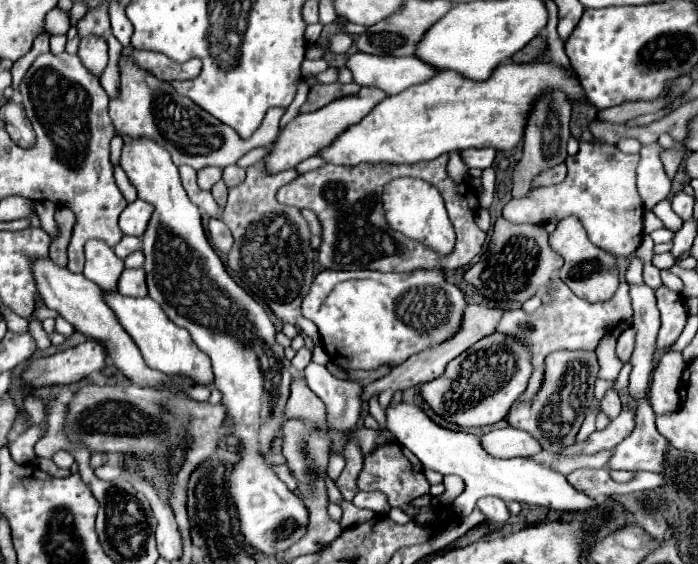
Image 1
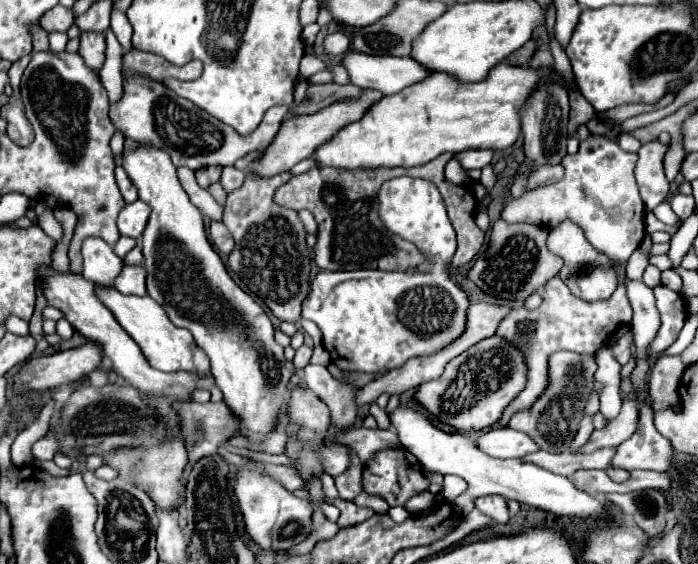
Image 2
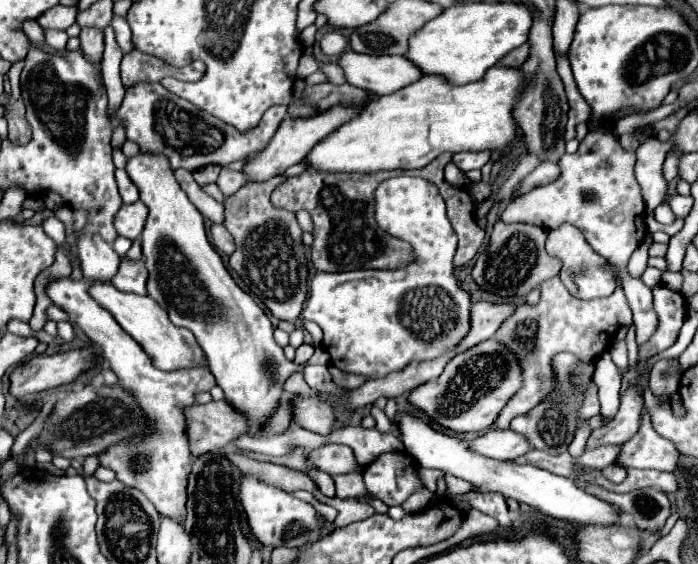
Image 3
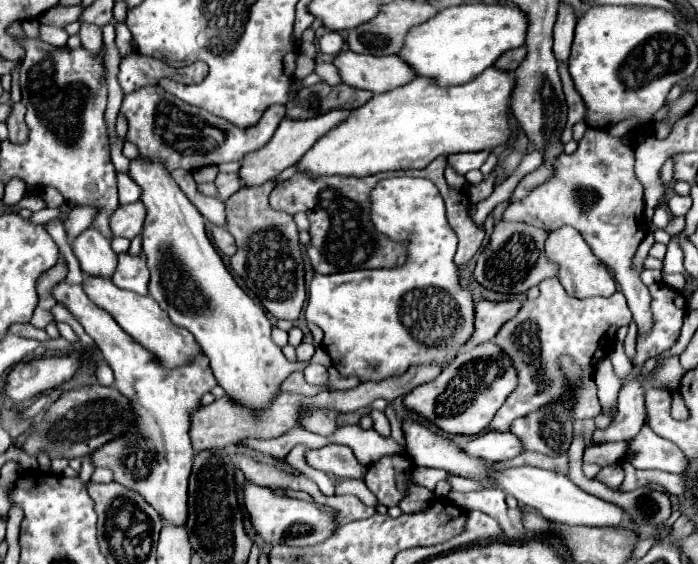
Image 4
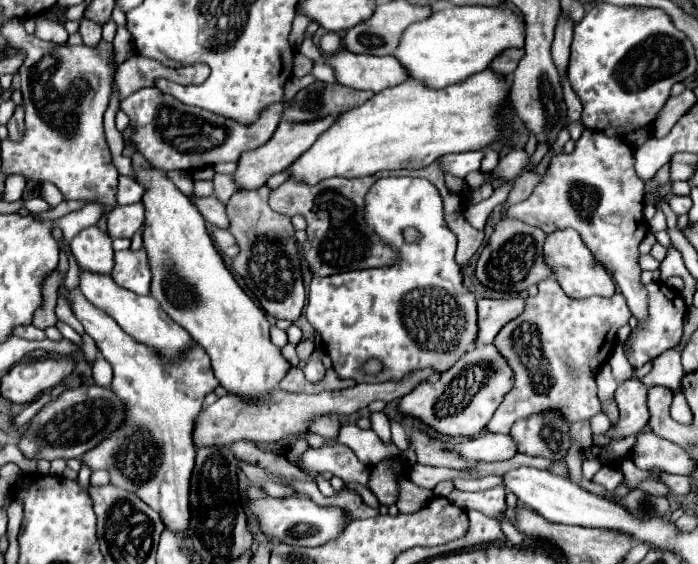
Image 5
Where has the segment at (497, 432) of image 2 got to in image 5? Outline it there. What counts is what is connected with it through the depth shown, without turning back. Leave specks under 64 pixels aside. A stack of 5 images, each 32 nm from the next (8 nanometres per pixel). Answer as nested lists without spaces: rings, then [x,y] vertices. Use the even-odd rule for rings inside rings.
[[[480,434],[466,442],[458,442],[452,446],[456,456],[464,456],[464,460],[472,462],[500,462],[508,460],[516,454],[514,440],[508,434]]]

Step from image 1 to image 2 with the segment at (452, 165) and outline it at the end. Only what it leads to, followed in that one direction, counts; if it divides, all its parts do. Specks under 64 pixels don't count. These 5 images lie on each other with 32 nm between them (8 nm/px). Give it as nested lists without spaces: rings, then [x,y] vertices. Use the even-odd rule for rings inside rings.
[[[452,158],[448,164],[446,164],[446,176],[448,176],[448,180],[452,180],[452,184],[466,184],[468,182],[468,176],[466,176],[466,172],[462,170],[462,166]]]

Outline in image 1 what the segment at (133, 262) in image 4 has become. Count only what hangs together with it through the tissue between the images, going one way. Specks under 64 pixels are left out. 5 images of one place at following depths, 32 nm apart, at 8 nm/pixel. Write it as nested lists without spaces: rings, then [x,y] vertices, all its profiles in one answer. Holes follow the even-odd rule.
[[[124,268],[118,280],[118,292],[124,296],[146,296],[146,272],[144,268]]]

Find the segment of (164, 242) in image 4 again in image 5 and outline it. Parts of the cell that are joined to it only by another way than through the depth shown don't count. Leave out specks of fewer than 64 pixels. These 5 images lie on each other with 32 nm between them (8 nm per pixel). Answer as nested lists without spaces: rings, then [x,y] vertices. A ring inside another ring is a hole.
[[[138,168],[134,172],[136,180],[146,186],[142,198],[146,208],[142,236],[152,268],[150,294],[176,324],[186,328],[190,336],[204,346],[216,378],[228,392],[254,398],[278,388],[290,364],[280,354],[280,348],[270,342],[270,322],[264,310],[246,296],[228,272],[206,232],[204,218],[162,170]]]

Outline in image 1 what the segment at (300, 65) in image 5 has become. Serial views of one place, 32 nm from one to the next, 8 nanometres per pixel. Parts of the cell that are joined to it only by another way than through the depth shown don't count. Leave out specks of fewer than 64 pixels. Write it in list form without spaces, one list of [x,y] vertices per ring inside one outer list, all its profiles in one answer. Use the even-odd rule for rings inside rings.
[[[304,58],[302,62],[302,78],[308,78],[310,74],[318,74],[318,72],[324,72],[328,68],[328,62],[326,60],[308,60]]]

